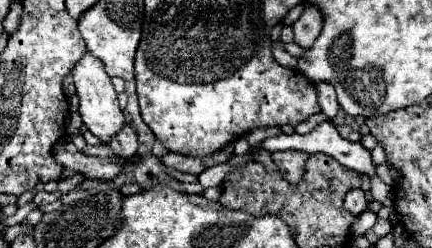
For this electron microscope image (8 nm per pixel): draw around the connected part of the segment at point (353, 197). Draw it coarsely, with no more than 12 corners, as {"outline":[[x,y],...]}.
{"outline":[[363,189],[345,195],[345,209],[353,215],[365,211],[369,195]]}

